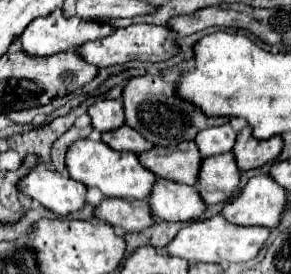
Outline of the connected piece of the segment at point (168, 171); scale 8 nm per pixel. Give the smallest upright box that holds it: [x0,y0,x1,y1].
[137,142,201,186]

